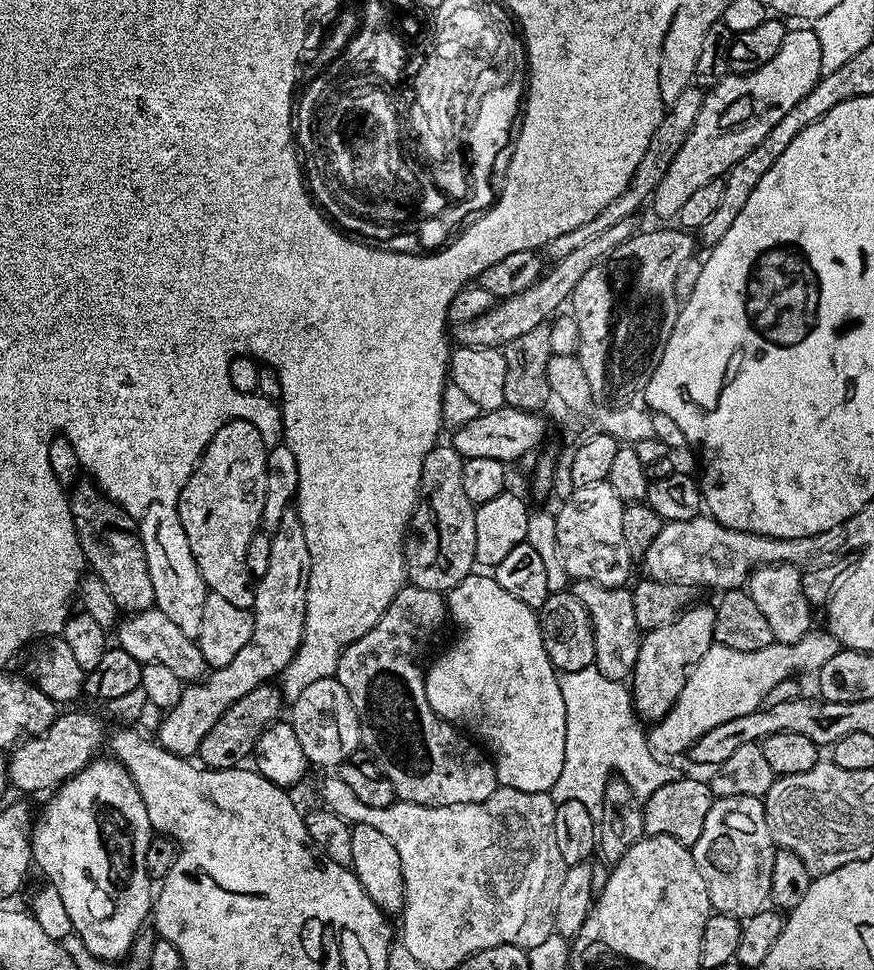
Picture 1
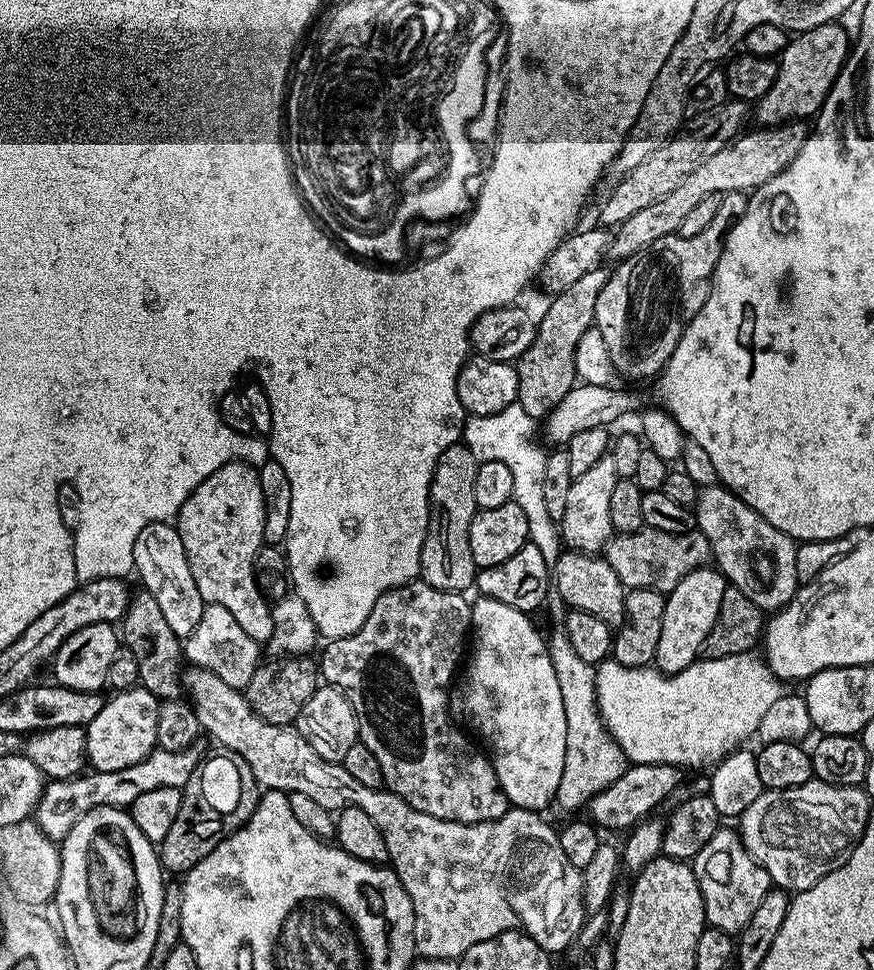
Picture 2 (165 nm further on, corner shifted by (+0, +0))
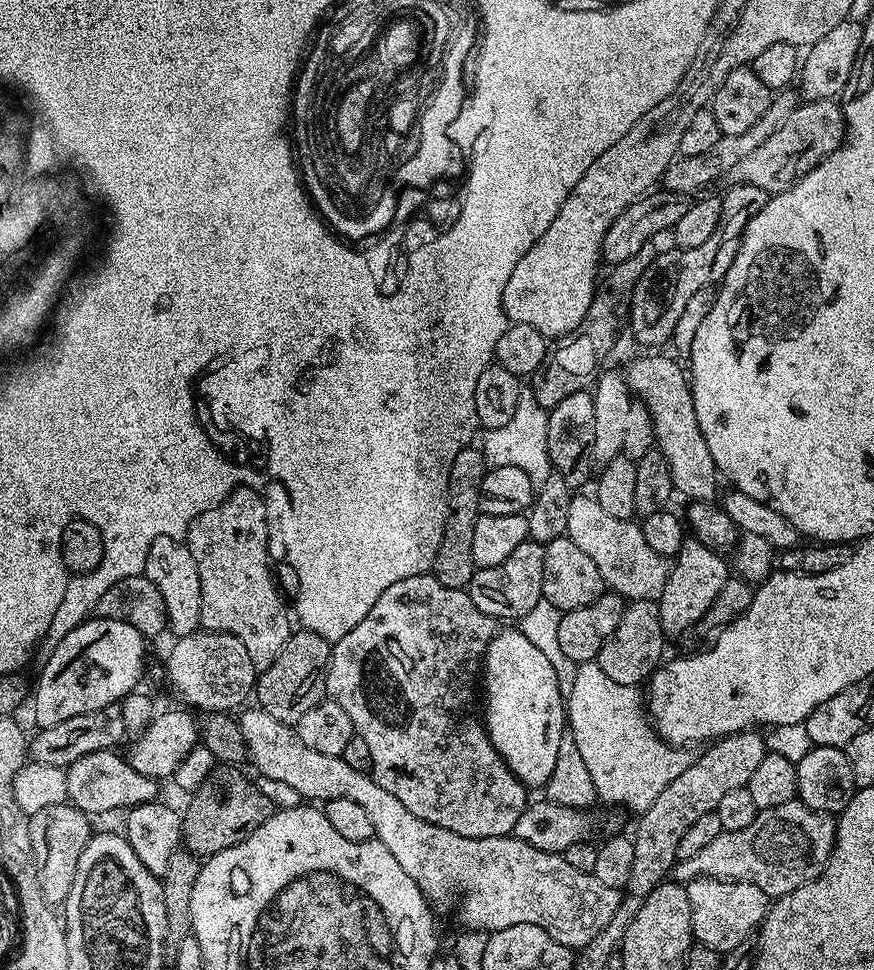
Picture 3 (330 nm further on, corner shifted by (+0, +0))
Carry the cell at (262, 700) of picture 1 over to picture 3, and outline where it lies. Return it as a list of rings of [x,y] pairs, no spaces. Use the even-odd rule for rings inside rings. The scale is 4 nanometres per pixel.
[[[307,630],[293,631],[288,637],[286,646],[282,646],[282,654],[270,662],[270,666],[259,673],[254,689],[255,703],[270,718],[278,718],[278,722],[295,726],[307,714],[314,710],[321,700],[325,699],[328,687],[328,659],[332,653],[332,644],[326,638]]]

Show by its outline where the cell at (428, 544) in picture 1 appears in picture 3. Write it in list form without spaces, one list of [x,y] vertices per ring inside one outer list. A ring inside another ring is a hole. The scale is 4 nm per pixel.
[[[479,447],[463,448],[450,466],[448,479],[448,513],[442,530],[442,542],[438,542],[438,554],[430,572],[442,586],[467,589],[470,578],[476,573],[474,562],[474,526],[482,514],[480,510],[480,487],[486,471],[484,454]]]

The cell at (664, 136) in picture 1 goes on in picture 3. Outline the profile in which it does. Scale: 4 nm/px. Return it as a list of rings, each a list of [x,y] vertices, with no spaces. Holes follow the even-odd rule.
[[[777,91],[772,97],[770,106],[766,106],[766,114],[762,114],[762,118],[758,118],[758,122],[754,122],[754,126],[750,126],[750,130],[746,130],[742,134],[726,134],[721,136],[720,140],[710,147],[710,150],[703,151],[702,154],[693,157],[680,156],[673,160],[672,165],[664,171],[663,187],[669,192],[693,194],[692,192],[698,191],[699,188],[714,183],[719,176],[720,179],[727,177],[728,172],[734,170],[737,162],[742,162],[742,158],[746,158],[746,154],[751,154],[757,146],[762,146],[762,142],[766,142],[766,138],[770,138],[770,134],[774,134],[774,130],[778,130],[778,126],[782,126],[782,122],[786,122],[786,118],[790,118],[790,114],[794,114],[797,103],[798,96],[795,91]]]

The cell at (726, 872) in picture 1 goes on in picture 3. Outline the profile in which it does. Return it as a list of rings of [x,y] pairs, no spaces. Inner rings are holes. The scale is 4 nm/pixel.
[[[699,876],[687,881],[686,887],[690,898],[690,922],[695,943],[710,946],[721,954],[734,950],[734,946],[749,939],[763,925],[770,907],[769,896],[750,882]]]

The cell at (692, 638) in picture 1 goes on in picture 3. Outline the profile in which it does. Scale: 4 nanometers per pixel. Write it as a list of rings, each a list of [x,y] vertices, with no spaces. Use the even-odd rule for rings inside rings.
[[[685,539],[674,558],[668,581],[658,601],[662,626],[669,637],[691,630],[704,617],[706,610],[710,610],[714,598],[718,598],[718,590],[726,586],[730,579],[730,568],[727,563],[724,565],[722,556],[719,551],[708,549],[698,540]]]

